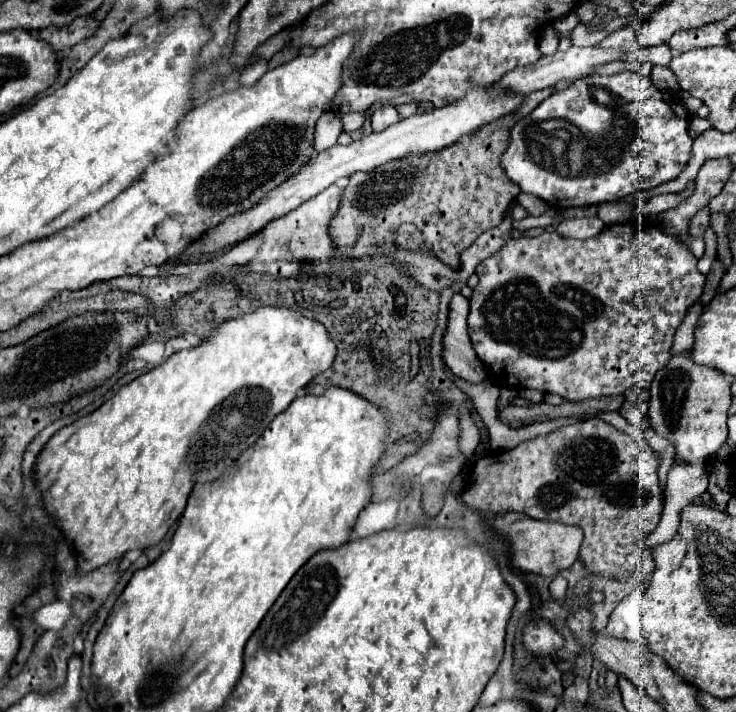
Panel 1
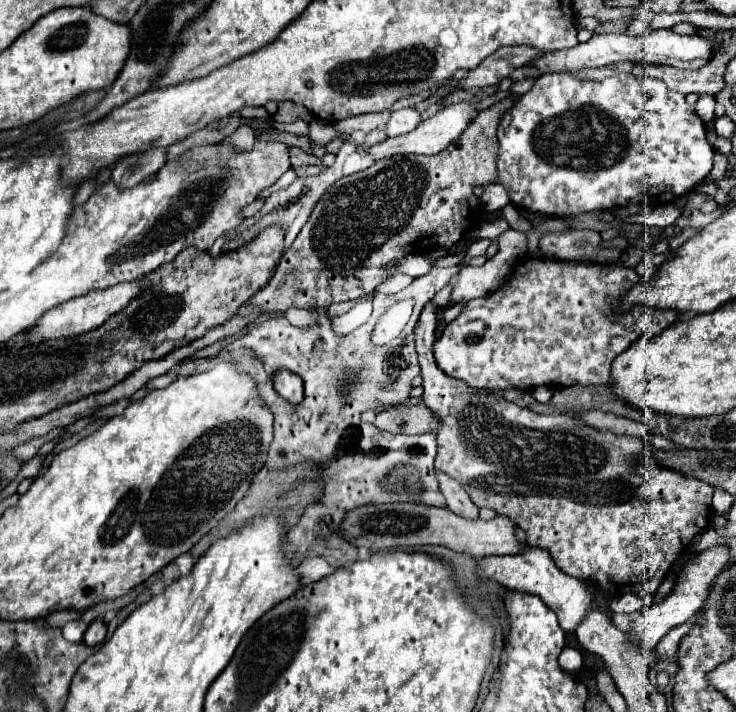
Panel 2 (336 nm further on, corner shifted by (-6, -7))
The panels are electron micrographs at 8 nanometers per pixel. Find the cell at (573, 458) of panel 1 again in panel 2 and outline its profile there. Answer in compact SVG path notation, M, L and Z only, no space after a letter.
M430 301L414 327L414 343L422 375L422 403L438 419L436 469L456 479L476 507L490 507L510 517L528 533L530 547L550 551L556 565L578 579L590 579L612 597L626 593L654 595L680 553L708 527L712 515L712 485L684 477L658 465L638 465L634 455L644 449L638 437L618 437L598 431L566 415L542 415L522 409L490 391L476 391L460 379L442 373L432 357L440 307Z

